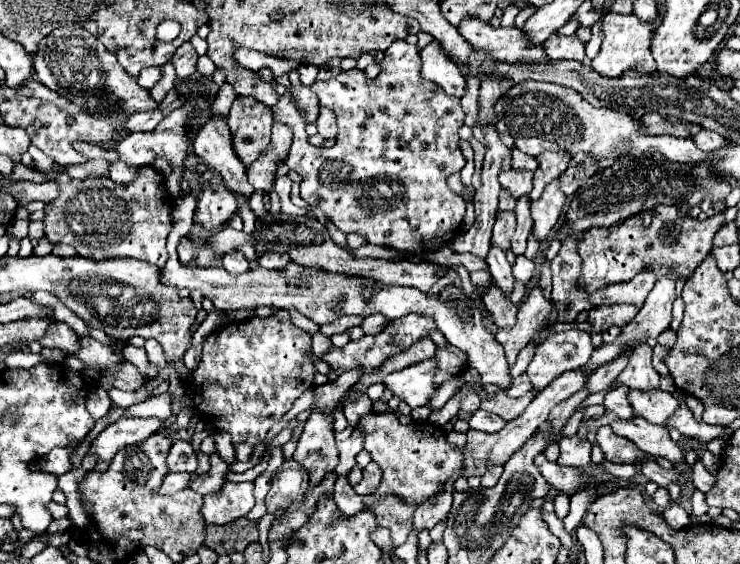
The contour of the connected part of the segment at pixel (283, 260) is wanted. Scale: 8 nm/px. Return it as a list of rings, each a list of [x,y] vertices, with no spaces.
[[[270,252],[270,254],[264,254],[260,256],[260,266],[262,268],[268,268],[268,270],[284,270],[290,262],[290,256],[288,254],[278,254],[278,252]]]

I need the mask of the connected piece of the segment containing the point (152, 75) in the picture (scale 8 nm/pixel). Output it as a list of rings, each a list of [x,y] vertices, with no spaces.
[[[150,66],[146,70],[142,70],[142,86],[144,88],[152,88],[156,82],[160,80],[160,66]]]

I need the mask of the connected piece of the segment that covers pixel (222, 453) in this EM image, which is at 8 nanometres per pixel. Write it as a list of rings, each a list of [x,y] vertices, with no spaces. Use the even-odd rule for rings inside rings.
[[[218,431],[213,434],[213,438],[220,458],[227,464],[235,462],[234,447],[232,443],[229,442],[229,434],[227,432]]]

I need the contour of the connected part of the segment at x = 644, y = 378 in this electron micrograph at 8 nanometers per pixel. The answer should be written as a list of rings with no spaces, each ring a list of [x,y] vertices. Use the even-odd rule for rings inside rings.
[[[642,344],[634,348],[628,366],[616,380],[628,388],[650,390],[650,388],[658,388],[658,378],[660,376],[652,366],[652,348],[648,344]]]

